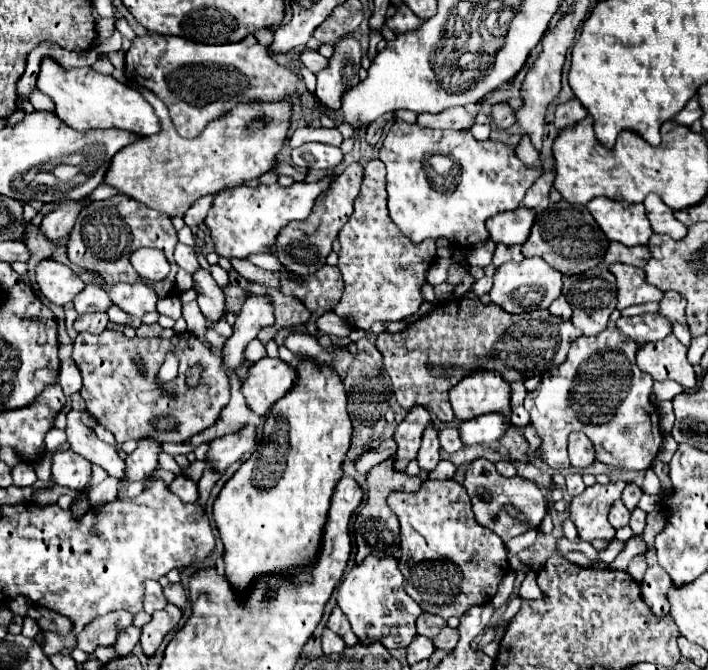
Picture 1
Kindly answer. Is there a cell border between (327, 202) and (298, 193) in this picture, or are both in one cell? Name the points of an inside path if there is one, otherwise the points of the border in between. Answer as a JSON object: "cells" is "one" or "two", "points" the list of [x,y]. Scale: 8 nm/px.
{"cells":"two","points":[[272,250],[281,228],[284,228],[292,221],[306,220],[312,212],[315,200],[319,197],[319,194],[329,189],[334,178]]}

